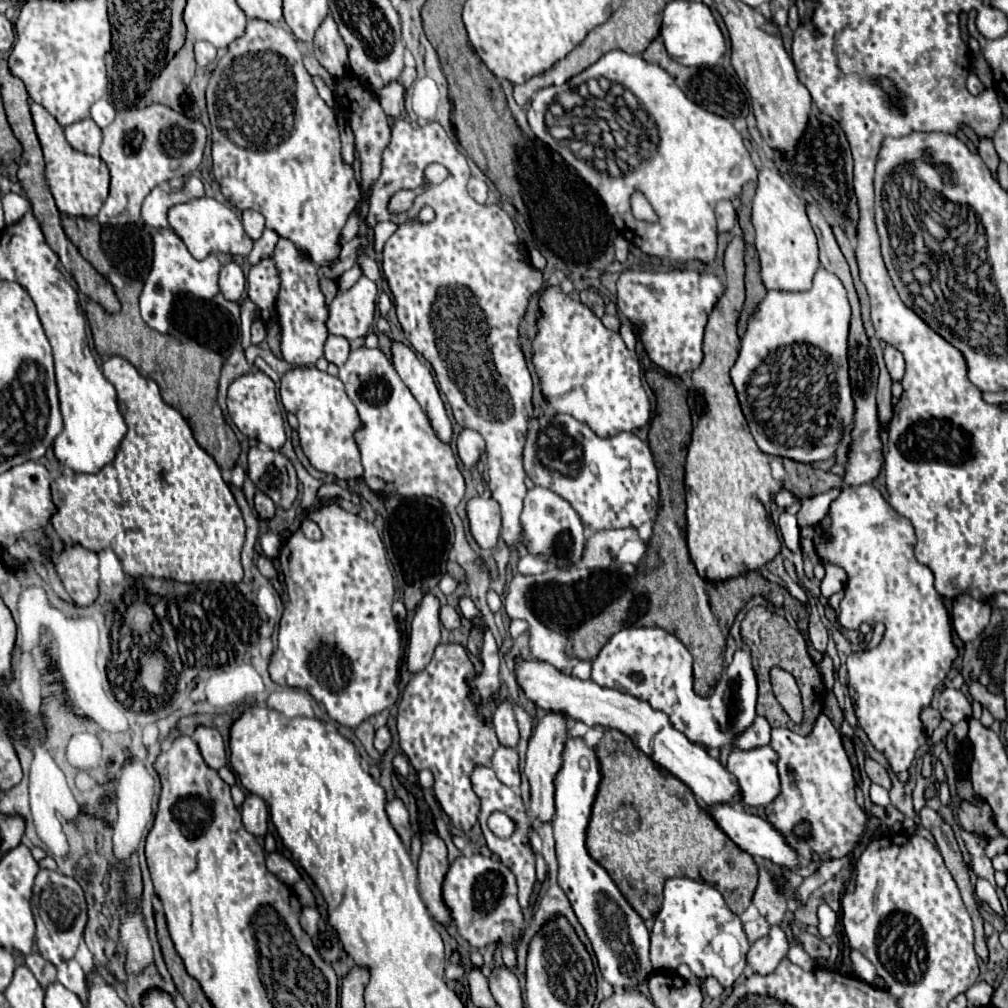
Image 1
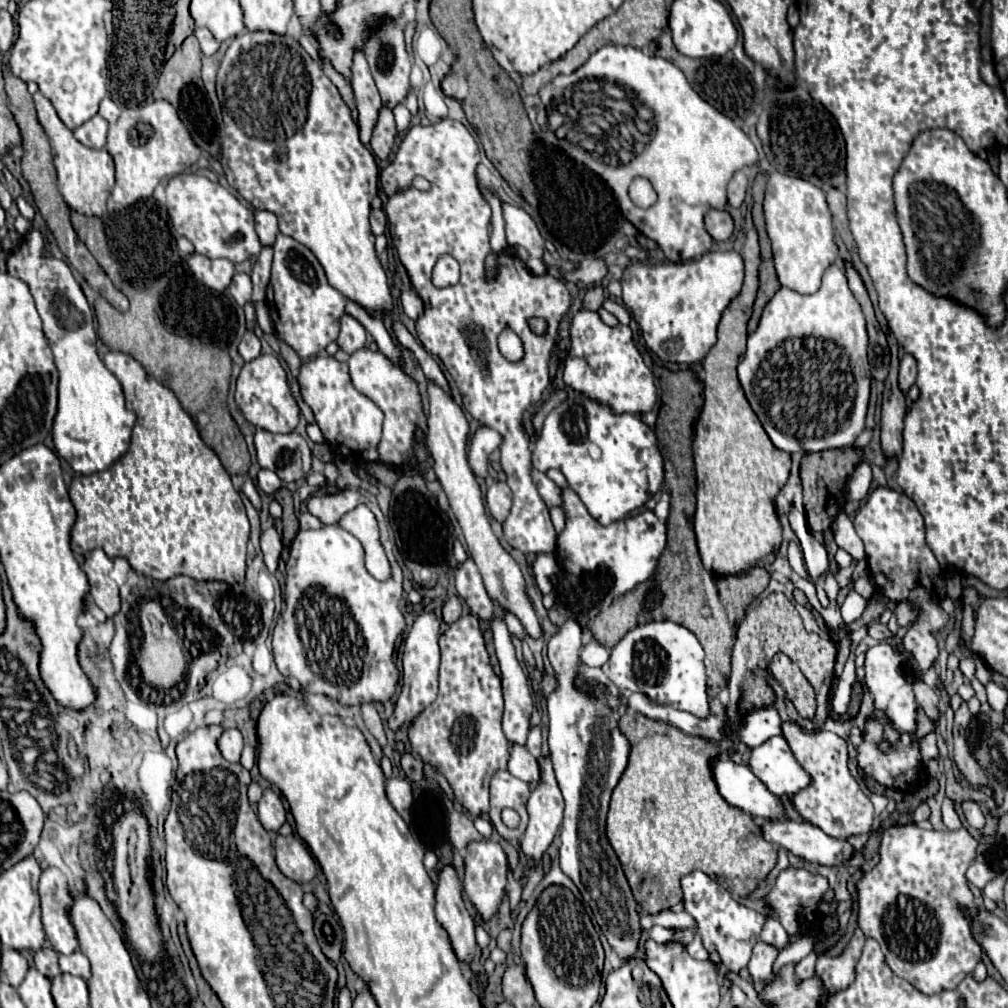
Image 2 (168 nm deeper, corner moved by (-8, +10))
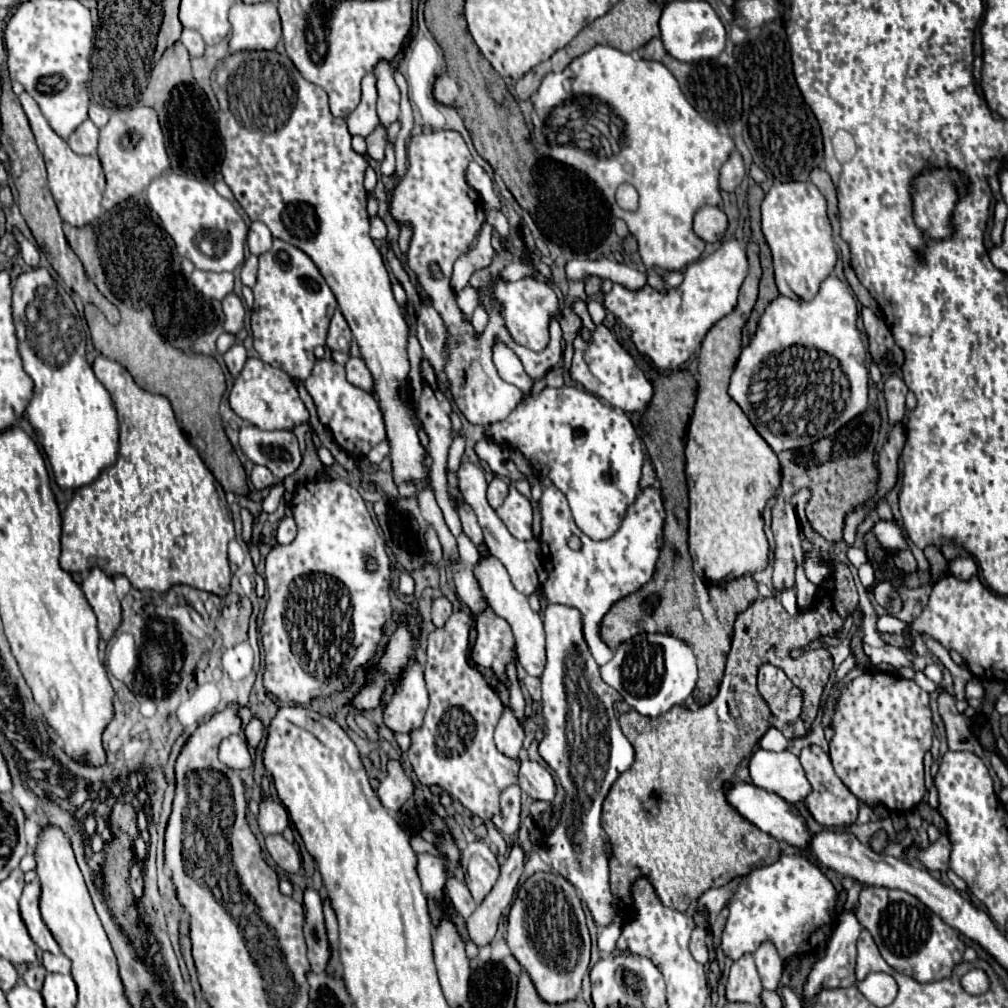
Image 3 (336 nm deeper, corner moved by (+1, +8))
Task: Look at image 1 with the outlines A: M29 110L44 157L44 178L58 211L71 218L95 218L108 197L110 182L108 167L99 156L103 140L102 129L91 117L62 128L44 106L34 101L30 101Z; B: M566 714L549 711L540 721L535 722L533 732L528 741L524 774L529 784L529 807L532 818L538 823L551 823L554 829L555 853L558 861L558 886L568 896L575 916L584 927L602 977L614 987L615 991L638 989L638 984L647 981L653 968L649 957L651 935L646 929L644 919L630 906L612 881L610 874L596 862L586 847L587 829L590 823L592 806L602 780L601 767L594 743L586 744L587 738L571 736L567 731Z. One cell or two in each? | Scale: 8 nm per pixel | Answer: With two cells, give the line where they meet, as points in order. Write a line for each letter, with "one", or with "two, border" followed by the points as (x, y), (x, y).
A: two, border (65, 128), (63, 130), (65, 139), (75, 149), (89, 155), (98, 156)
B: two, border (569, 735), (565, 739), (561, 750), (561, 764), (552, 780), (554, 814), (551, 823)

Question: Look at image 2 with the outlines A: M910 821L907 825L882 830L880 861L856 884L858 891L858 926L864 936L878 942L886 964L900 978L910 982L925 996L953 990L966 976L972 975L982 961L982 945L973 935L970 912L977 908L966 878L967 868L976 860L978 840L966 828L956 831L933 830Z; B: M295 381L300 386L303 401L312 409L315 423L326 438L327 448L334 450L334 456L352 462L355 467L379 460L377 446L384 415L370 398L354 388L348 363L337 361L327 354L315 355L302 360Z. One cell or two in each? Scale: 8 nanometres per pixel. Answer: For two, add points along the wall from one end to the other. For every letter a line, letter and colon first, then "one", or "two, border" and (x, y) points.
A: one
B: one

